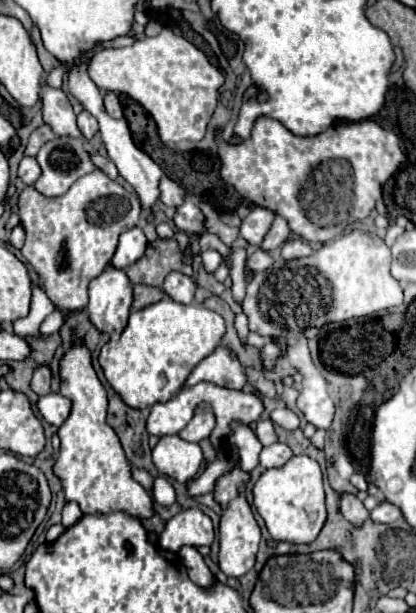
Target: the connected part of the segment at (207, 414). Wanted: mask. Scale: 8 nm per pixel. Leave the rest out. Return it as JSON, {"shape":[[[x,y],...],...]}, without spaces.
{"shape":[[[201,404],[193,416],[193,420],[179,432],[179,438],[187,440],[187,442],[199,442],[203,438],[207,438],[211,434],[215,426],[215,418],[209,410],[207,404]]]}

